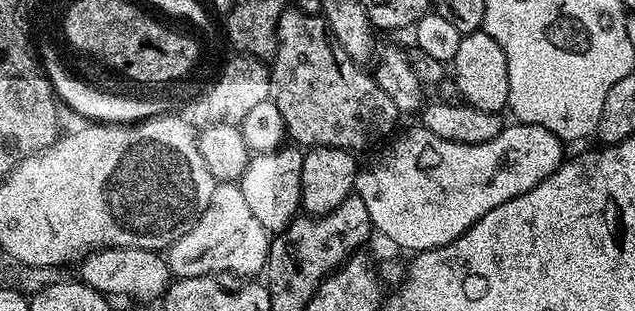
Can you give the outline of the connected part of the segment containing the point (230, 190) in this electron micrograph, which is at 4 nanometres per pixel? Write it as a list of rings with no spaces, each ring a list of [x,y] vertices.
[[[223,181],[217,184],[211,195],[207,211],[167,250],[169,271],[174,278],[194,277],[208,273],[237,273],[250,279],[258,276],[269,261],[270,230],[255,219],[251,207],[247,207],[247,195],[240,184]]]

